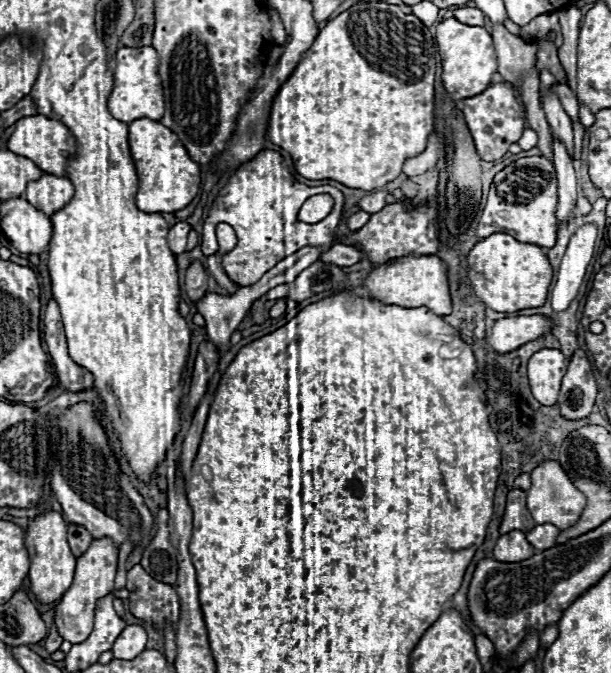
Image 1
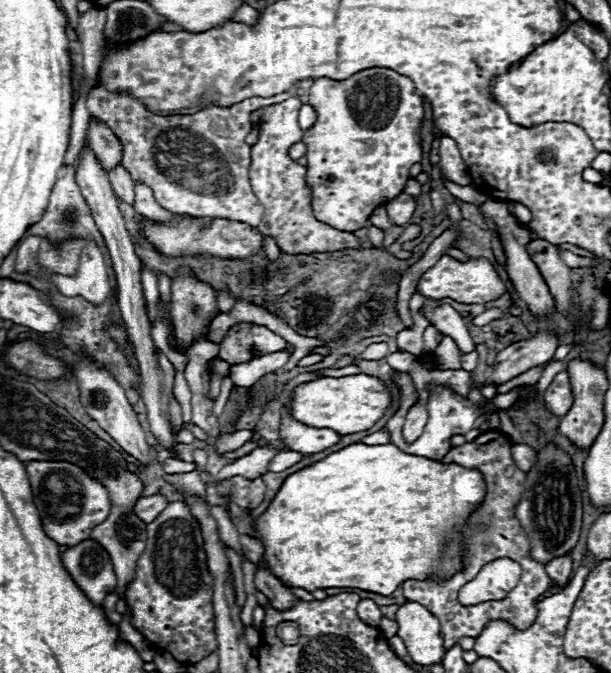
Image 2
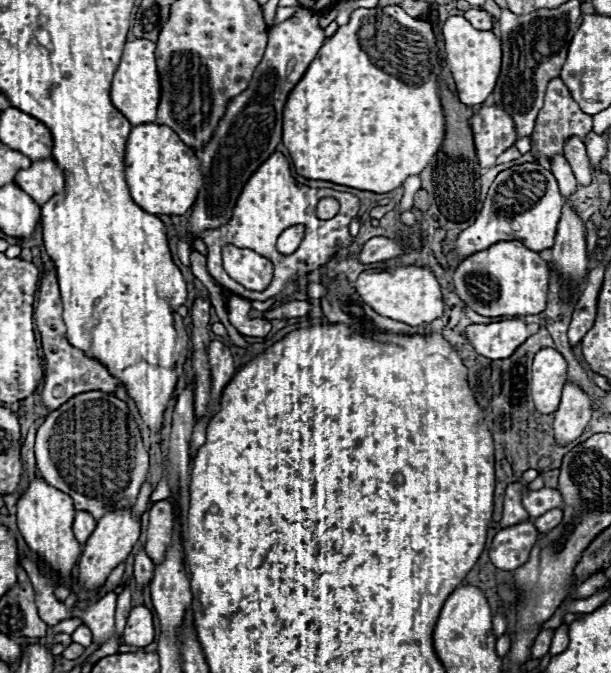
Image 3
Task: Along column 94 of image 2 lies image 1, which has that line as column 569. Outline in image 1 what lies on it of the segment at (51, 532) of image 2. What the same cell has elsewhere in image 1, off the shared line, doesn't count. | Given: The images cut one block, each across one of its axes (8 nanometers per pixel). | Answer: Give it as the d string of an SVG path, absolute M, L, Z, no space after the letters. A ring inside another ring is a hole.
M554 460L540 464L540 468L534 468L530 476L532 476L532 486L528 490L526 502L528 502L528 510L534 518L534 522L536 524L550 522L550 524L556 524L560 530L570 528L580 518L580 512L584 510L584 494L574 488L574 484L568 480L566 472Z

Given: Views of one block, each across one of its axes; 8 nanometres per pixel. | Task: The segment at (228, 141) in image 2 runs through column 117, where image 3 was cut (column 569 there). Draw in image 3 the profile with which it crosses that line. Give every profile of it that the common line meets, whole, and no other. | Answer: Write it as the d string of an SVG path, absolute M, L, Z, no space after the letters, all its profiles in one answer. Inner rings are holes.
M554 78L548 88L546 88L546 98L544 98L544 106L536 118L536 128L534 128L534 134L532 134L532 142L534 142L534 148L538 152L542 152L544 158L550 158L554 154L562 154L562 146L564 146L564 140L568 136L580 136L584 140L584 136L592 130L592 116L584 114L580 110L580 106L572 100L568 88L564 86L564 82L560 78Z

